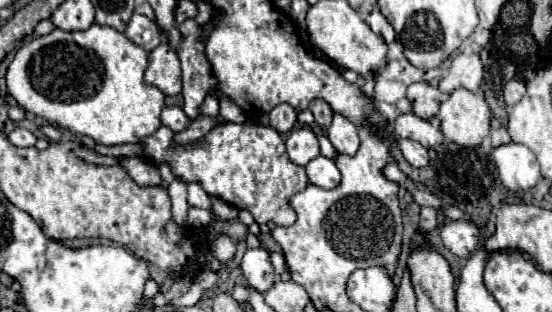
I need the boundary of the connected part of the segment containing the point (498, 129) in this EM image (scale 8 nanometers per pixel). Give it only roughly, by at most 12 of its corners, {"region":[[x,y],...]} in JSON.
{"region":[[492,120],[492,146],[508,144],[508,130]]}

